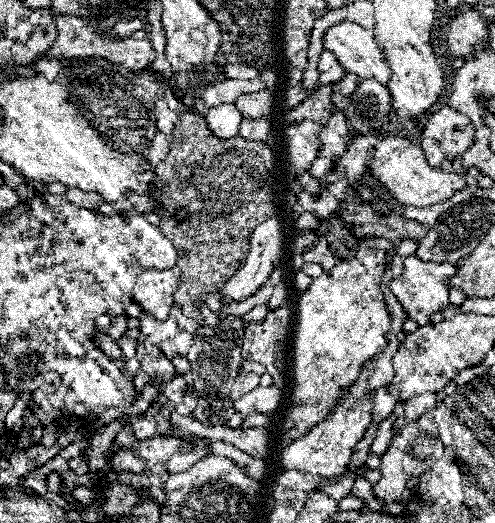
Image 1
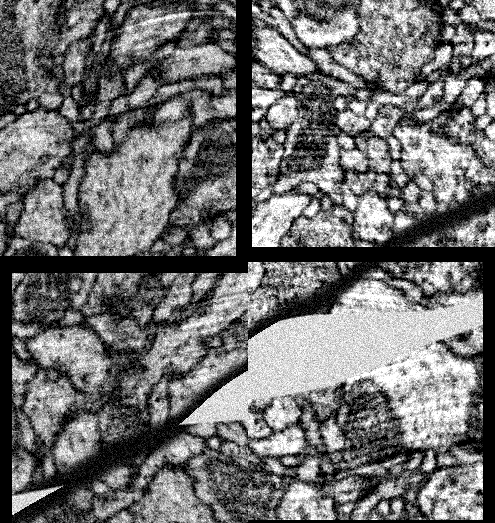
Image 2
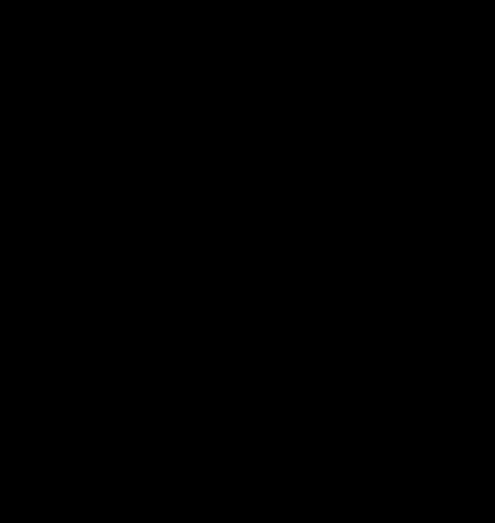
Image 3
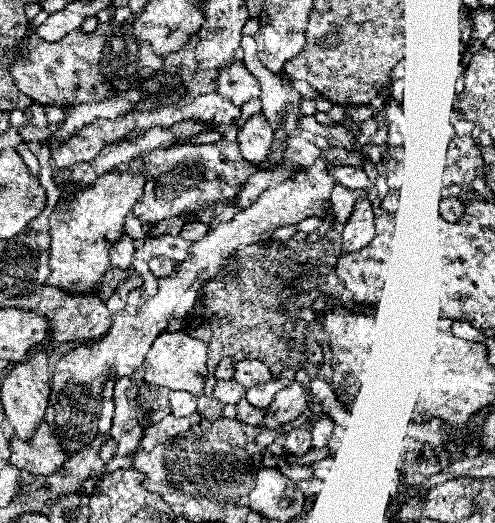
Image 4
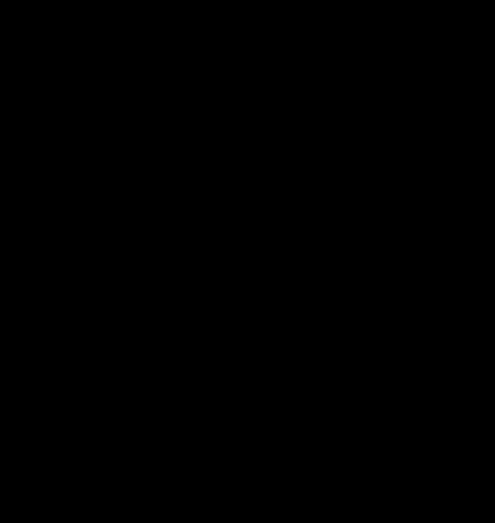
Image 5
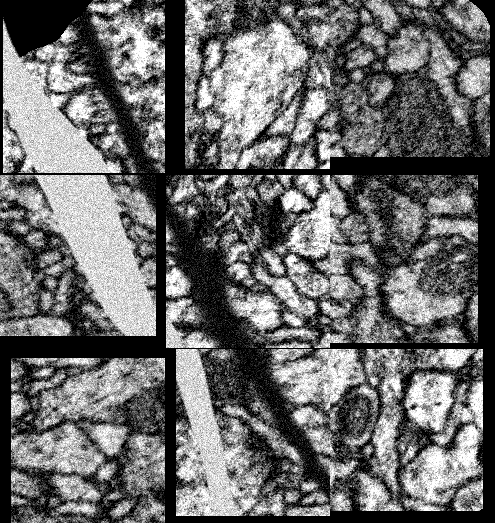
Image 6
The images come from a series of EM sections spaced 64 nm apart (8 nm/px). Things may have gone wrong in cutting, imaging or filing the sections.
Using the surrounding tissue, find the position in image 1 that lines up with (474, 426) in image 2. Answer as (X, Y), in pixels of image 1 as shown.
(6, 103)

